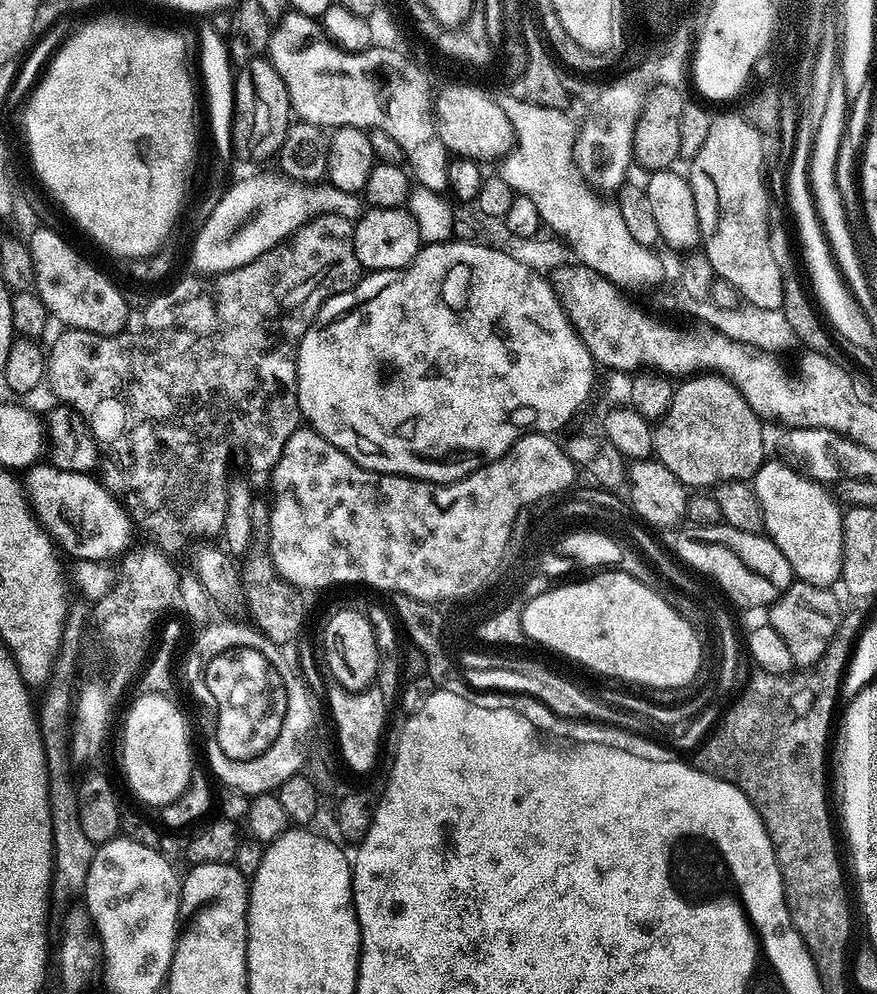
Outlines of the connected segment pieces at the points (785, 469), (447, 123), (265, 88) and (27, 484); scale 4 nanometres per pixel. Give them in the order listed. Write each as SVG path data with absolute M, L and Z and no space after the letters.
M776 458L756 472L754 487L764 519L763 531L790 562L793 577L819 588L835 585L842 570L844 517L833 493Z
M452 84L449 88L441 87L434 111L438 134L449 153L457 157L477 162L500 160L514 148L511 115L480 88L467 88L464 84Z
M251 60L235 73L236 93L232 111L232 148L248 160L268 160L285 147L288 129L294 123L294 113L286 82L274 70L271 60Z
M36 462L26 471L22 486L28 499L29 507L35 514L45 532L52 537L57 547L72 556L74 560L106 562L119 557L130 545L130 532L134 530L129 511L113 497L106 486L93 475L83 472L66 471L54 467L50 462Z

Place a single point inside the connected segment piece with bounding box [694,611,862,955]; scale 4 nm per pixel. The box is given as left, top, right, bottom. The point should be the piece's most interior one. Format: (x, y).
(771, 742)

